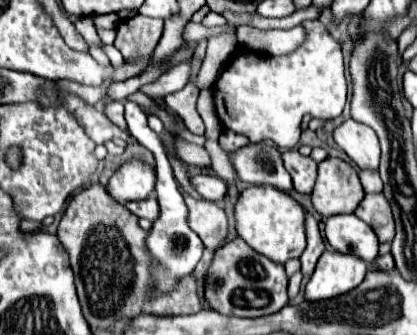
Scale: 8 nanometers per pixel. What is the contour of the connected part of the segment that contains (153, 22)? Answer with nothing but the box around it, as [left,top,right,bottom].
[115,16,163,60]

